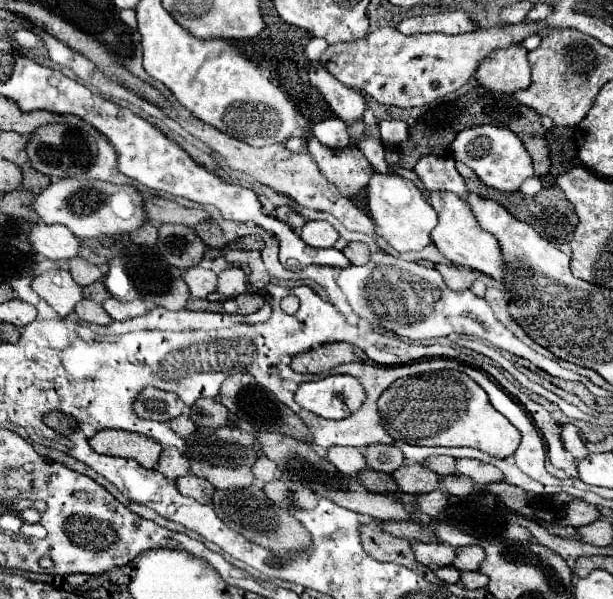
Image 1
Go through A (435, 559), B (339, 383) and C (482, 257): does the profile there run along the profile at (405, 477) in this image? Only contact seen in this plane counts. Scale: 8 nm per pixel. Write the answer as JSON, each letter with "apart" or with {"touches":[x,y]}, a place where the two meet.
{"A":"apart","B":"apart","C":"apart"}

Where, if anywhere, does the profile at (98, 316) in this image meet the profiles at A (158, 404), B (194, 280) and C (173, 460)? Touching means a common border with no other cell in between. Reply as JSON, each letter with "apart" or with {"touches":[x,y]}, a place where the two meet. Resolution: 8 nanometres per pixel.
{"A":"apart","B":"apart","C":"apart"}

